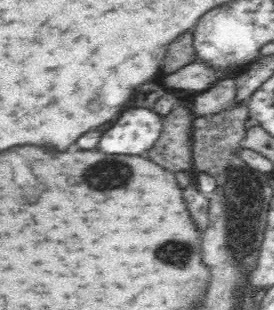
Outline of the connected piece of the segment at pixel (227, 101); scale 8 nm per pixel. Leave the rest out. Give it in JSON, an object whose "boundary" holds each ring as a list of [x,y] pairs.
{"boundary":[[[233,76],[218,80],[212,87],[200,91],[200,95],[194,97],[192,101],[192,111],[198,117],[210,117],[216,113],[222,113],[224,109],[234,105]]]}

